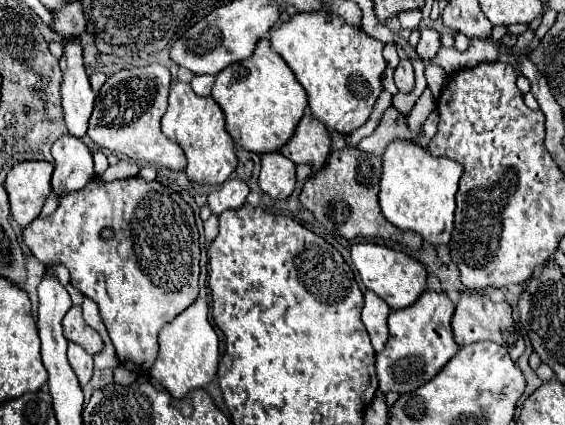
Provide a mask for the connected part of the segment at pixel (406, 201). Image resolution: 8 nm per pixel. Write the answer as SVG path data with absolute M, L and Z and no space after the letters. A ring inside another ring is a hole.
M394 139L382 155L382 177L378 203L382 215L402 231L420 233L430 245L446 245L450 241L454 223L454 195L458 191L458 181L462 175L462 165L454 159L434 157L428 149L416 145L414 141Z

